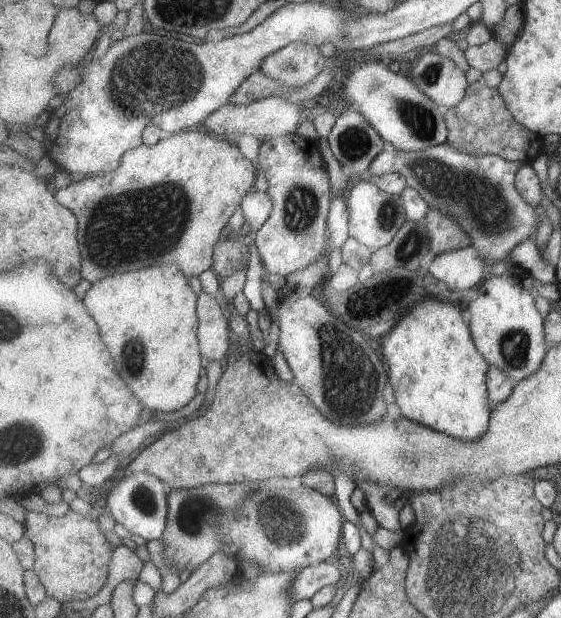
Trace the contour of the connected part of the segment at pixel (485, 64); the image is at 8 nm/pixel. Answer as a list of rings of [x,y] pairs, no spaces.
[[[492,36],[485,44],[470,46],[465,56],[471,67],[483,73],[496,69],[506,59],[509,51],[509,47],[500,38]]]

